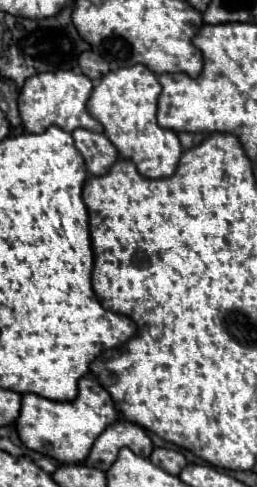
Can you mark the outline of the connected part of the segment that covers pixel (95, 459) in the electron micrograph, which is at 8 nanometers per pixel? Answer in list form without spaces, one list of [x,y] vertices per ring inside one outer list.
[[[119,421],[115,425],[107,427],[97,437],[97,441],[87,457],[87,465],[107,471],[115,463],[115,459],[123,447],[131,447],[131,451],[135,451],[135,455],[143,455],[143,457],[149,457],[153,451],[153,443],[143,427],[129,423],[129,421]]]

